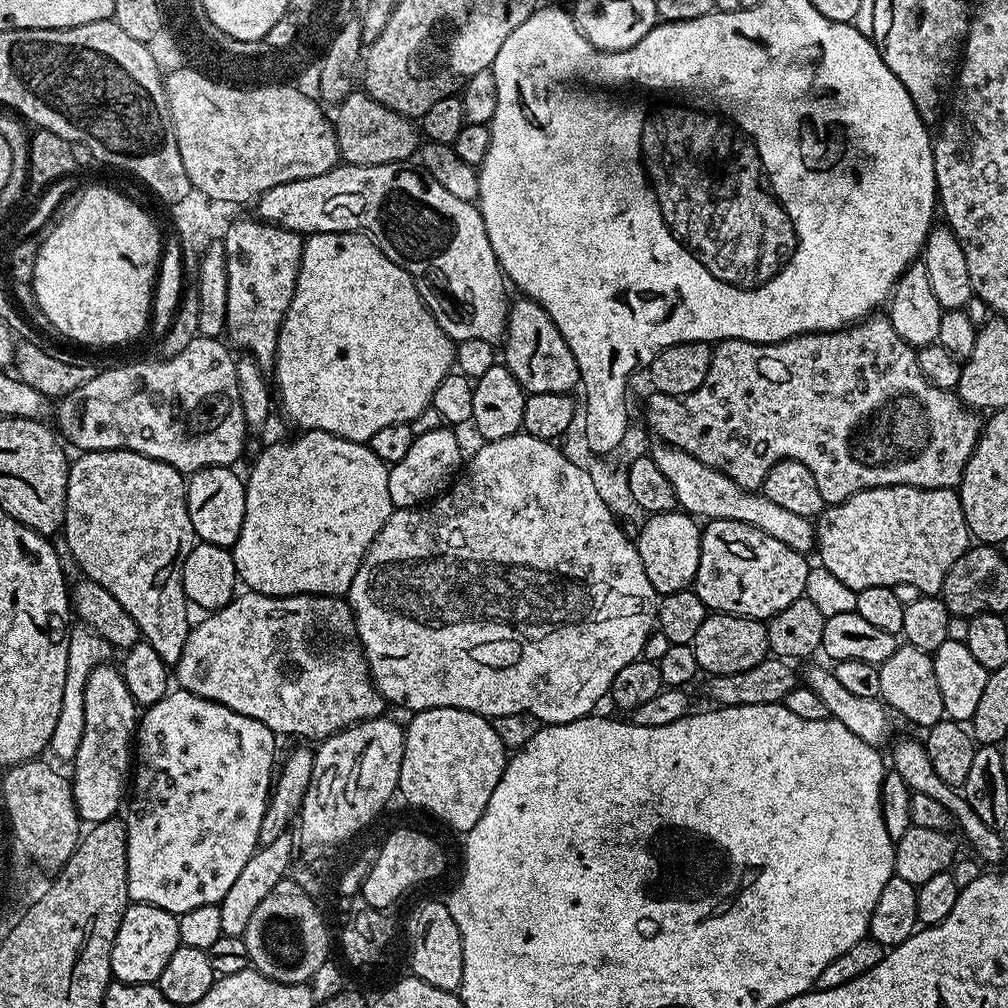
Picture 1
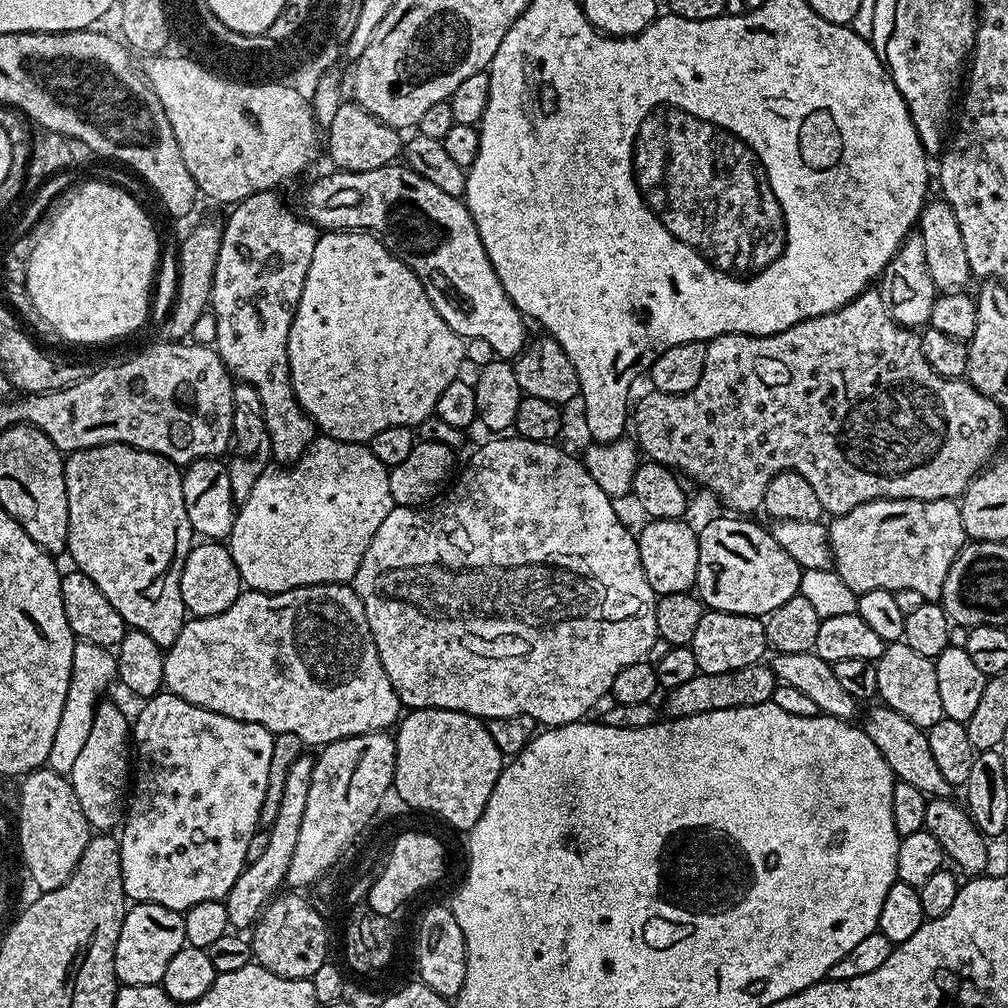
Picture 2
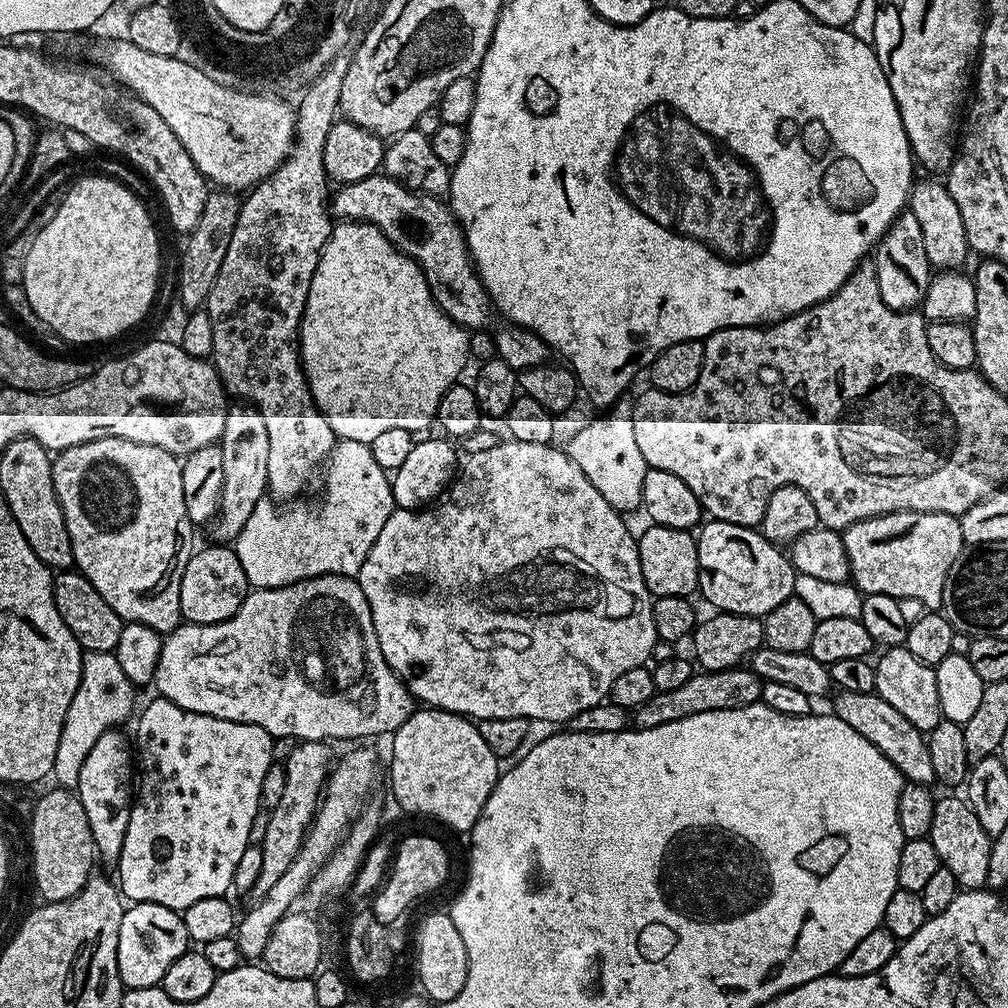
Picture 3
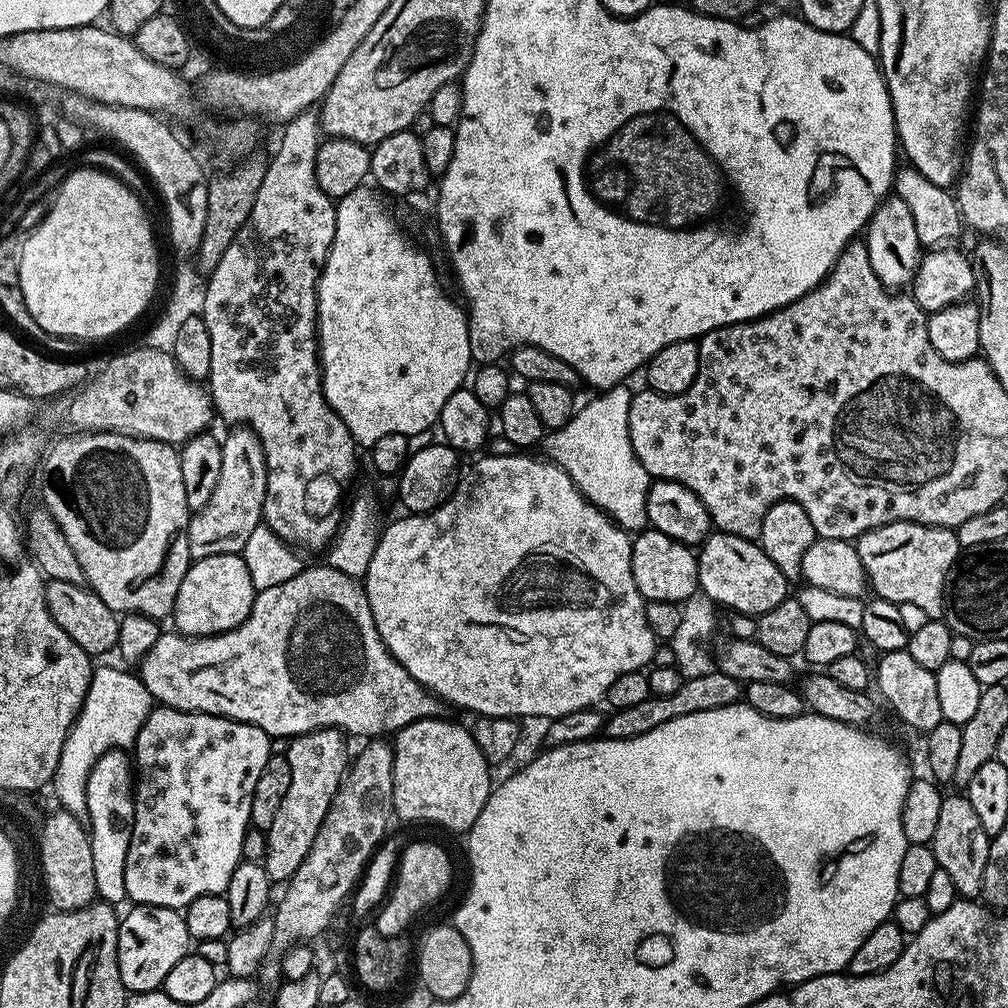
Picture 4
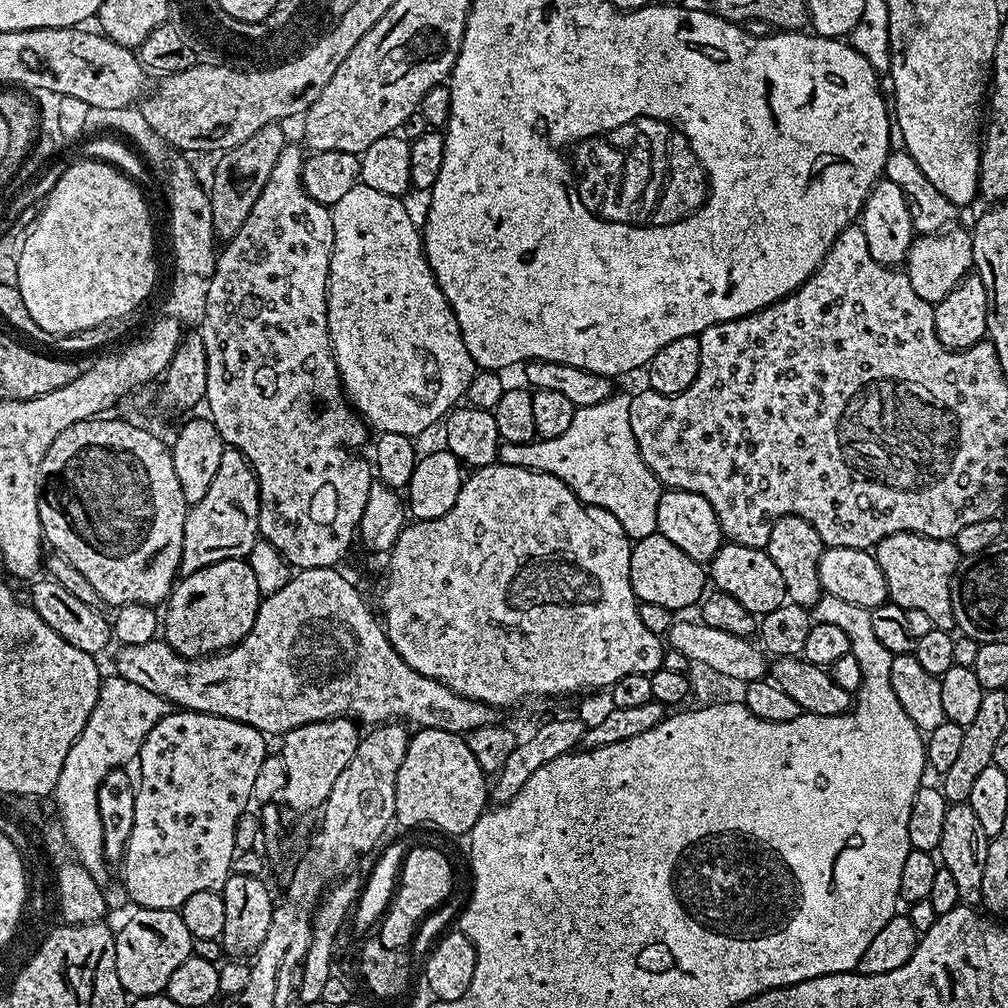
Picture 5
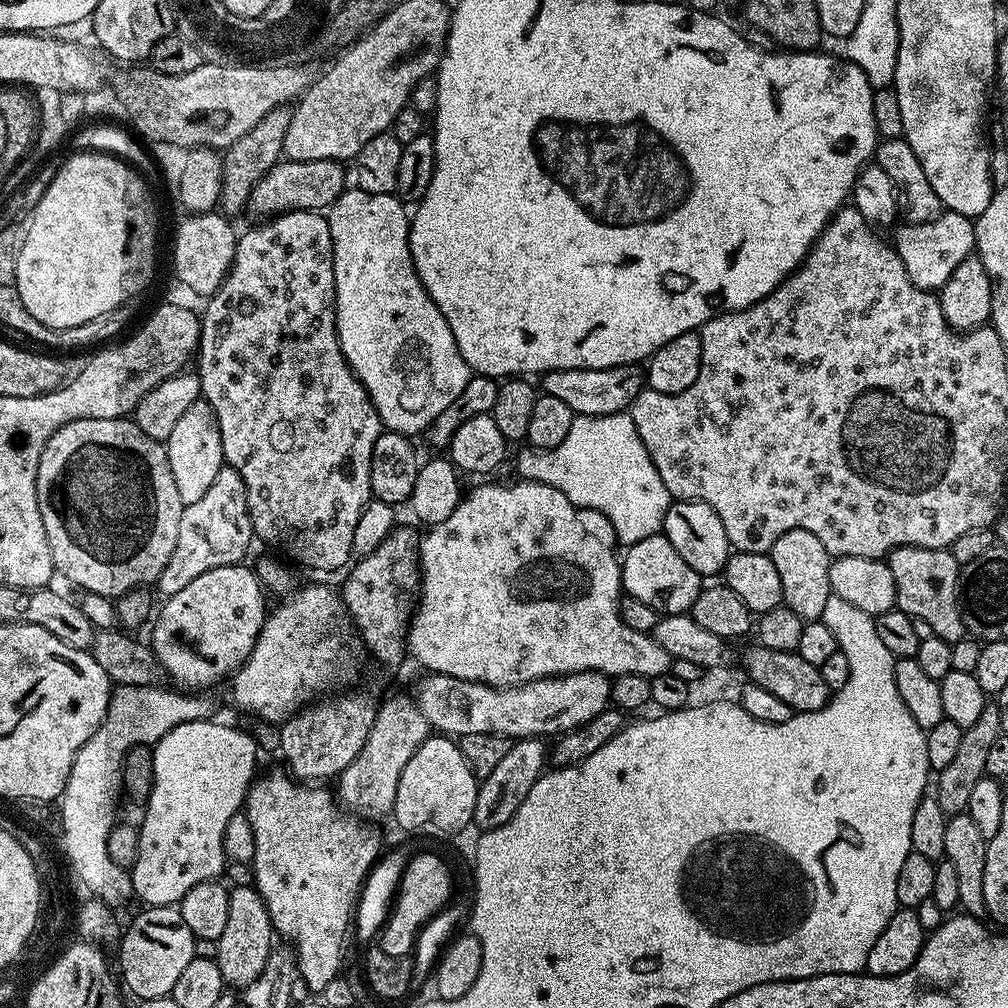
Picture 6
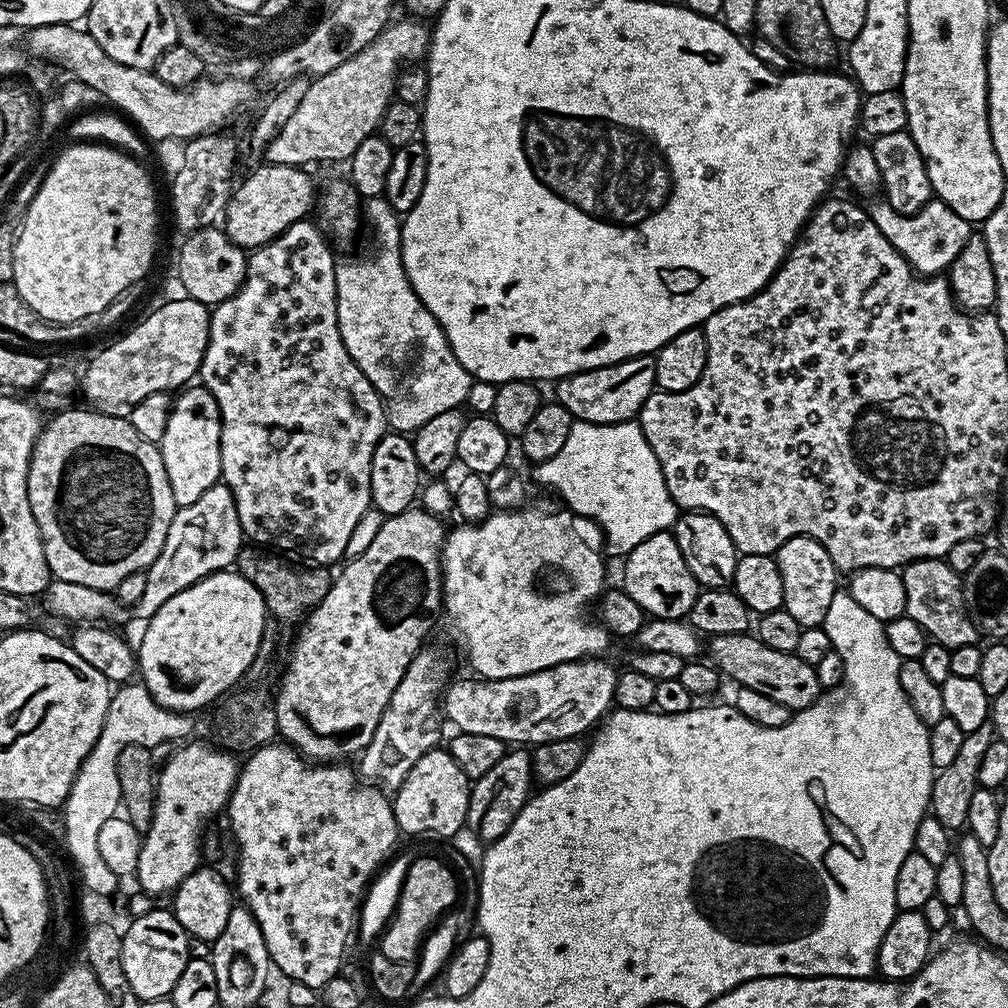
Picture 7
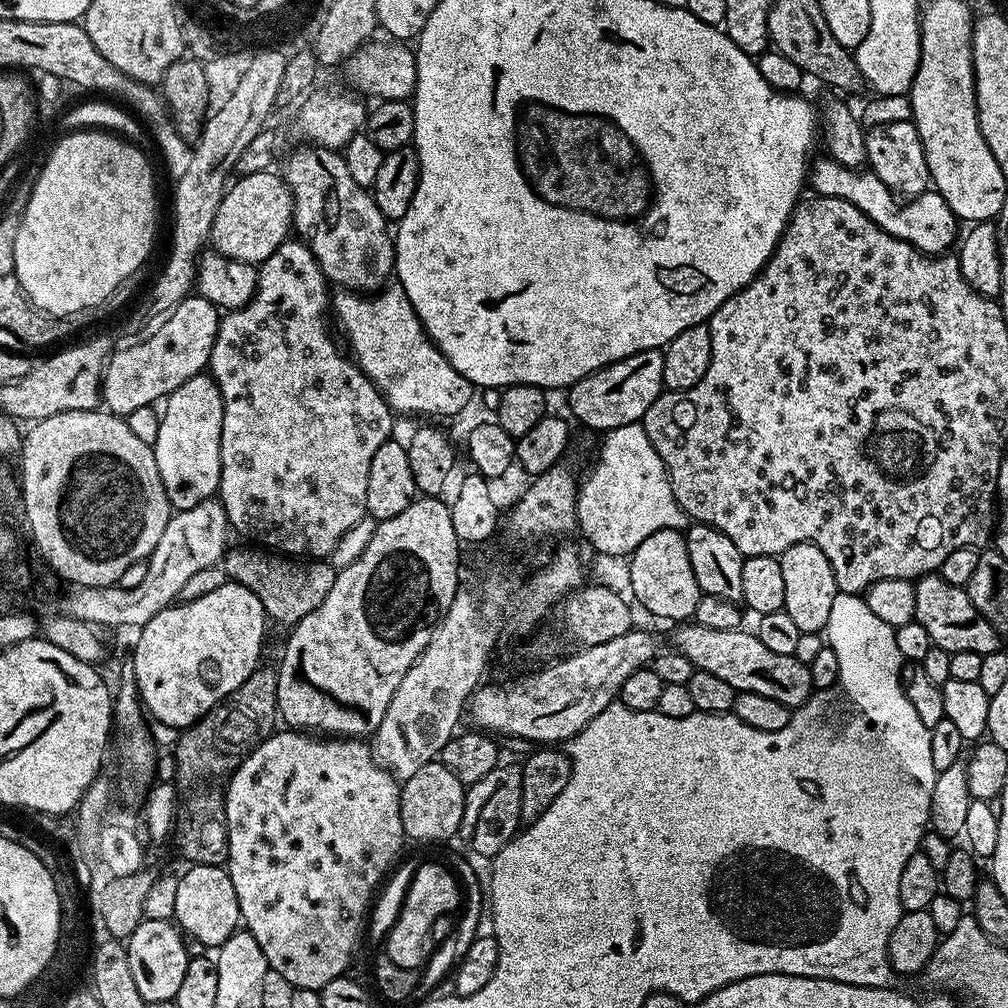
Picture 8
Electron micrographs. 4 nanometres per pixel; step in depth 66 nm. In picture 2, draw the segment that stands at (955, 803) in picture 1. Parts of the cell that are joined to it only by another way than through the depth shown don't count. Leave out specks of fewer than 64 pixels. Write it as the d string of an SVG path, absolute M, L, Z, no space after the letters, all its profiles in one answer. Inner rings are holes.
M883 706L870 709L868 717L862 721L862 727L864 733L870 738L870 742L878 746L882 758L886 758L886 766L890 766L896 780L910 782L910 786L922 790L929 798L953 795L953 785L948 784L946 778L942 778L942 773L938 771L938 766L934 763L928 733L925 729L914 726L914 722L902 718L902 714Z

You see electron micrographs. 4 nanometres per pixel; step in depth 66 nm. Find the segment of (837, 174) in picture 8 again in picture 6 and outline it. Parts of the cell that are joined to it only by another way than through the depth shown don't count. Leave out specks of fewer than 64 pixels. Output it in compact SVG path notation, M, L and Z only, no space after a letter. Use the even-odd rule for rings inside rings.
M944 210L930 222L922 222L921 224L905 223L903 227L895 229L895 232L897 232L894 247L897 254L902 258L902 266L906 266L906 272L910 276L910 280L924 291L934 292L939 290L945 284L946 279L950 278L950 274L954 272L958 262L962 262L967 256L973 255L976 246L975 223L969 217L957 212Z

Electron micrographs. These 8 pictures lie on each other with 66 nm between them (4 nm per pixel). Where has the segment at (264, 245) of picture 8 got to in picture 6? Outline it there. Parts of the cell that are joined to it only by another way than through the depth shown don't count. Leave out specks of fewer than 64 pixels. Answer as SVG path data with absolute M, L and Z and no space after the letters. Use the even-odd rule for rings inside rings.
M281 159L254 186L247 207L256 211L260 218L293 210L327 210L346 191L344 168L339 160Z

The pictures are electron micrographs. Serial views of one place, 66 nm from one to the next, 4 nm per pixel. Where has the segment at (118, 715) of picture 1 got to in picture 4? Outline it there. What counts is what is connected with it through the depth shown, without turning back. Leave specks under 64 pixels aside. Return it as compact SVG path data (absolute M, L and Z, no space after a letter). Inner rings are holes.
M113 750L102 754L86 782L86 829L94 860L97 897L103 903L120 906L126 900L126 850L134 830L134 764L129 753Z

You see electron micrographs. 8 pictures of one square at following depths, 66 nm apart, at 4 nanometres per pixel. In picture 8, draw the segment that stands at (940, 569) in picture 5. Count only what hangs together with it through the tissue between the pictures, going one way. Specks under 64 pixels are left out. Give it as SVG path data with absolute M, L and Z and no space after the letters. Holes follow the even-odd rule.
M939 574L922 576L915 581L916 618L915 623L926 629L935 647L946 650L949 654L958 650L970 650L974 654L994 654L1001 651L1001 633L980 616L980 611L968 597L967 587L959 588L946 582Z

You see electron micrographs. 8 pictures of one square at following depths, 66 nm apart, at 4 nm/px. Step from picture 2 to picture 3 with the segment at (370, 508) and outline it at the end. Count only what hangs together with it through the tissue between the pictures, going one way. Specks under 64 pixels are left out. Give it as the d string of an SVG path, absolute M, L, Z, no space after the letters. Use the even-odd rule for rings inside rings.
M340 440L332 448L331 454L323 465L323 472L324 501L321 504L315 504L312 500L304 500L305 498L297 498L287 506L281 506L277 501L271 498L265 498L254 506L254 511L251 512L250 518L247 519L246 526L242 526L242 534L238 534L238 538L234 542L234 547L238 554L238 562L242 562L242 570L246 570L246 578L253 589L281 588L282 586L290 586L294 582L309 580L315 576L359 577L360 571L362 570L362 562L366 562L366 554L370 554L370 546L374 546L374 541L378 538L378 534L382 534L382 526L386 526L386 518L390 518L390 514L397 509L389 473L385 472L382 466L378 466L378 462L374 459L374 454L369 445L363 444L362 442L354 442L353 440Z

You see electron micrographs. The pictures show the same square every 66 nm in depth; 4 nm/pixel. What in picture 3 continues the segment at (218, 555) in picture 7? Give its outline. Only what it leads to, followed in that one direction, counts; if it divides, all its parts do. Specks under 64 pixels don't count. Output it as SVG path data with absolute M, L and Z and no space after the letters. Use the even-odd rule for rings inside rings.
M247 402L233 403L226 414L226 426L218 446L222 450L222 498L210 529L215 543L228 546L242 534L242 526L246 526L254 506L266 496L270 438L259 410Z

